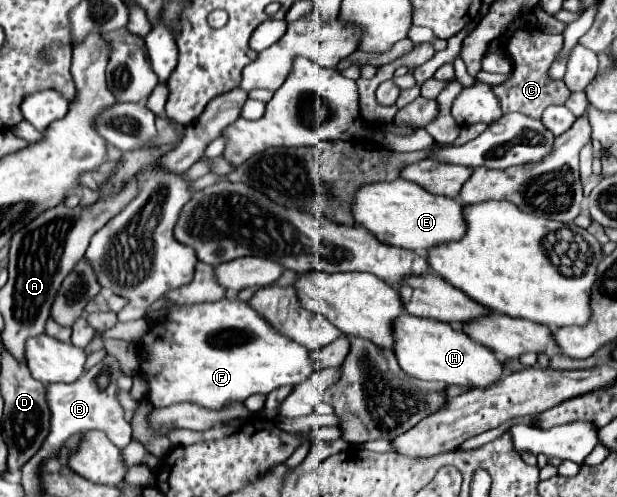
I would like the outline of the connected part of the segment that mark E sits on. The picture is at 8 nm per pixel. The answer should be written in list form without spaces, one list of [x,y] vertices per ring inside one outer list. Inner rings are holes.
[[[396,177],[394,181],[378,181],[362,185],[352,199],[352,217],[356,225],[368,229],[378,241],[412,251],[426,251],[436,243],[460,239],[464,235],[462,205],[456,199],[444,199],[424,191],[420,185]]]

